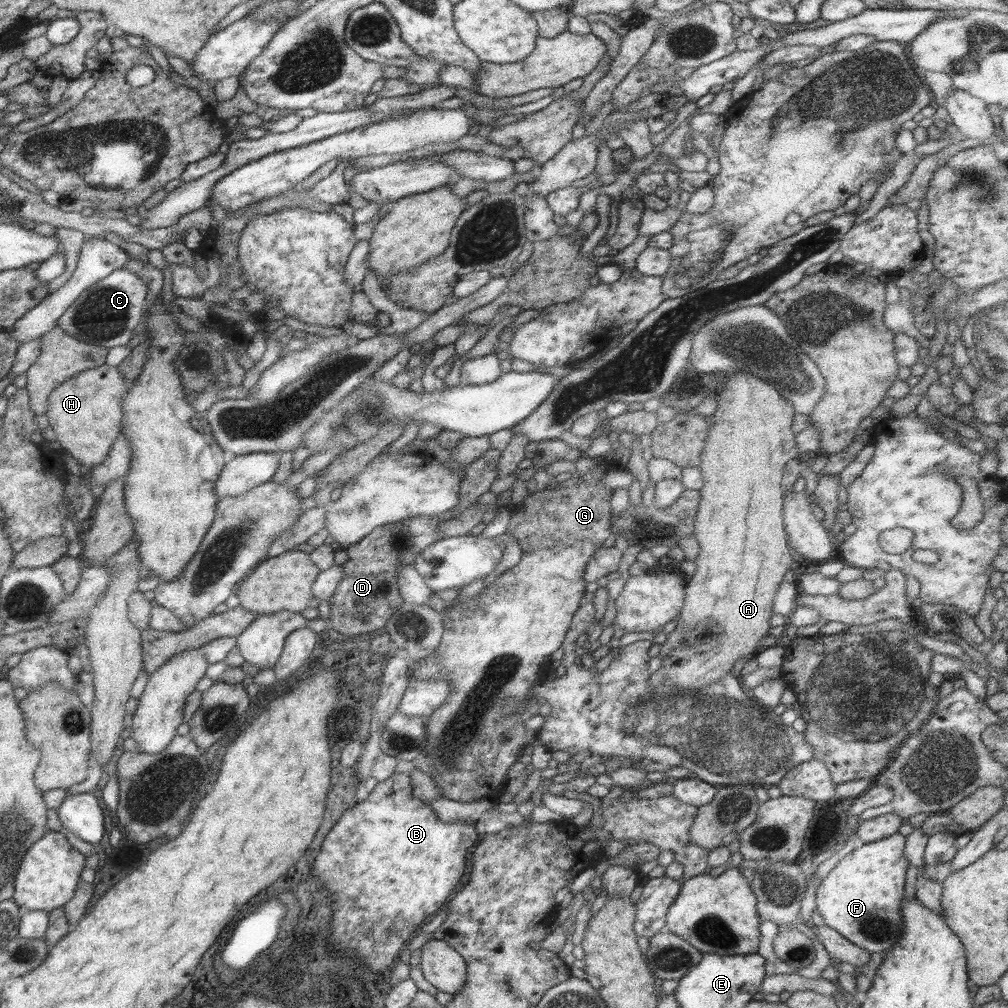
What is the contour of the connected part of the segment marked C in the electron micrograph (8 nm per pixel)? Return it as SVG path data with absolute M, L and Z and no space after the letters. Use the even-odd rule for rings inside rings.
M118 268L106 278L85 288L57 320L57 325L65 334L87 344L99 345L108 350L116 346L127 346L133 330L144 320L146 296L147 283L134 272Z

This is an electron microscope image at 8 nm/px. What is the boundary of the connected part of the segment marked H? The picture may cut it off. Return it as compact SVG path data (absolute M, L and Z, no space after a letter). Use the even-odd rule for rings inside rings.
M104 363L72 375L54 388L47 398L45 415L48 416L49 423L56 434L56 440L61 445L62 450L70 453L79 461L79 464L84 464L84 466L95 467L102 464L106 460L112 445L121 434L124 416L121 407L122 399L125 398L132 385L133 382L123 380L123 376L117 367L108 366L108 364Z

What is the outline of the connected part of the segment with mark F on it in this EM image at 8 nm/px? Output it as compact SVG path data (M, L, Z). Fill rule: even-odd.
M897 833L864 843L842 858L817 888L816 910L826 926L870 953L888 950L897 943L903 931L899 910L905 898L906 870L910 866L904 852L905 840L905 836Z

